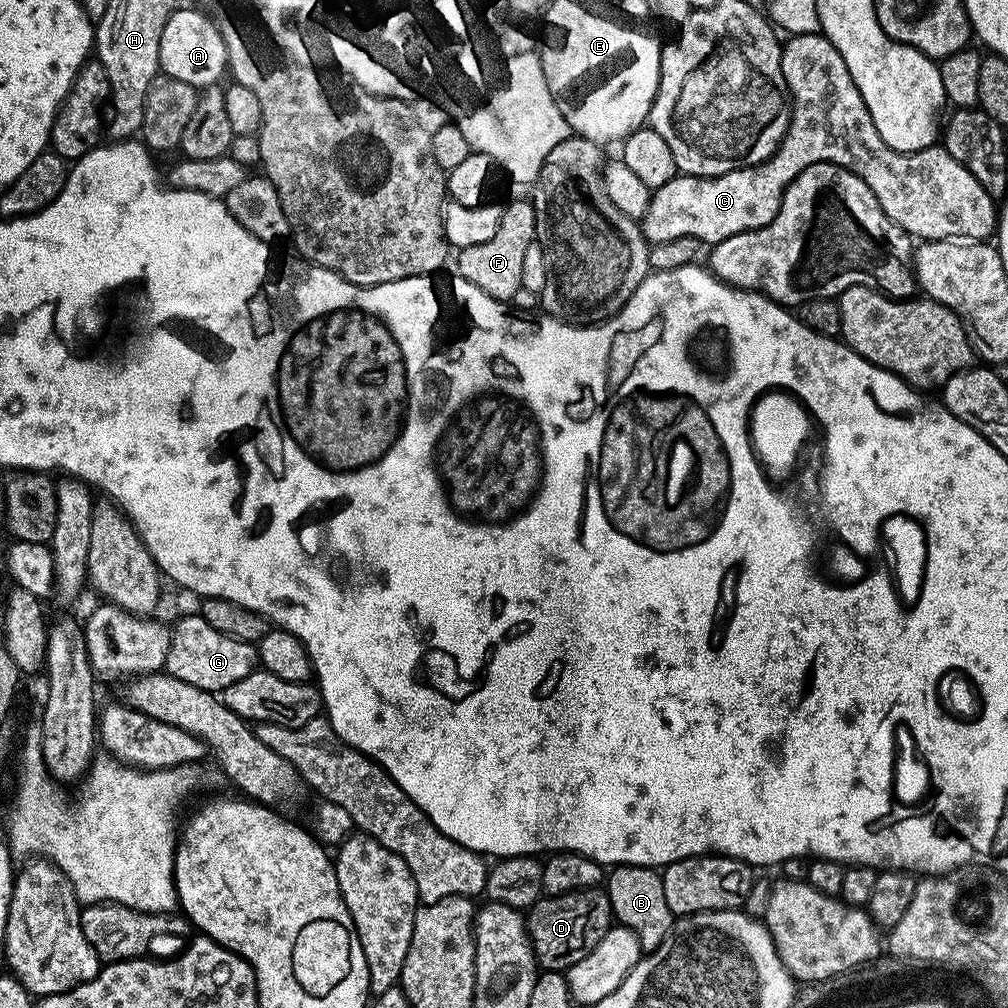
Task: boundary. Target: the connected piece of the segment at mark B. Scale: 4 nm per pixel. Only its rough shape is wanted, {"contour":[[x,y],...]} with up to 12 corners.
{"contour":[[637,864],[606,876],[613,917],[645,953],[674,923],[664,877]]}

